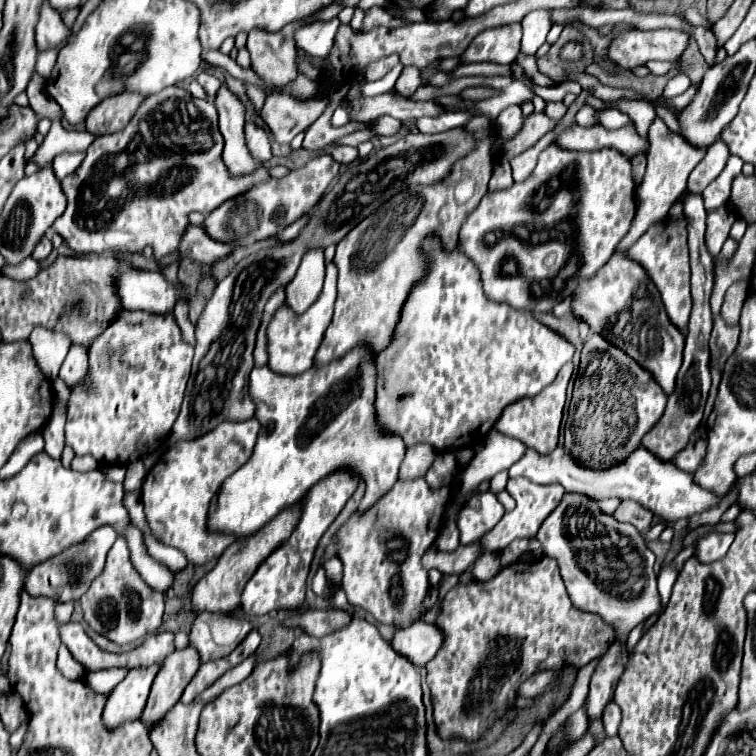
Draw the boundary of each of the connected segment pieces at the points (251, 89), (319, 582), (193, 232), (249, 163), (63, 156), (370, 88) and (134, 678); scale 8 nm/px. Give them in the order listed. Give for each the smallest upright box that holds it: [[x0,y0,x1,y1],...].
[[244,83,266,113],[312,567,326,597],[180,225,232,265],[214,85,260,177],[52,153,84,179],[361,65,403,97],[102,665,160,727]]

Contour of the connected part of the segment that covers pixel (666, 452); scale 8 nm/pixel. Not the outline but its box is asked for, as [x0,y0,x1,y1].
[642,191,714,463]

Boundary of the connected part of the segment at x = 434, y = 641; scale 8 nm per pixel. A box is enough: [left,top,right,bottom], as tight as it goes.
[390,621,442,667]

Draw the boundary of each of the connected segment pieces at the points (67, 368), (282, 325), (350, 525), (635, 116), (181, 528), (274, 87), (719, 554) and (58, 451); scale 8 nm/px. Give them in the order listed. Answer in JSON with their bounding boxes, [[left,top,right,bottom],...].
[[60,347,88,391],[268,263,336,375],[322,479,452,627],[614,99,656,135],[142,417,260,565],[246,21,300,93],[694,533,734,563],[44,400,67,459]]

